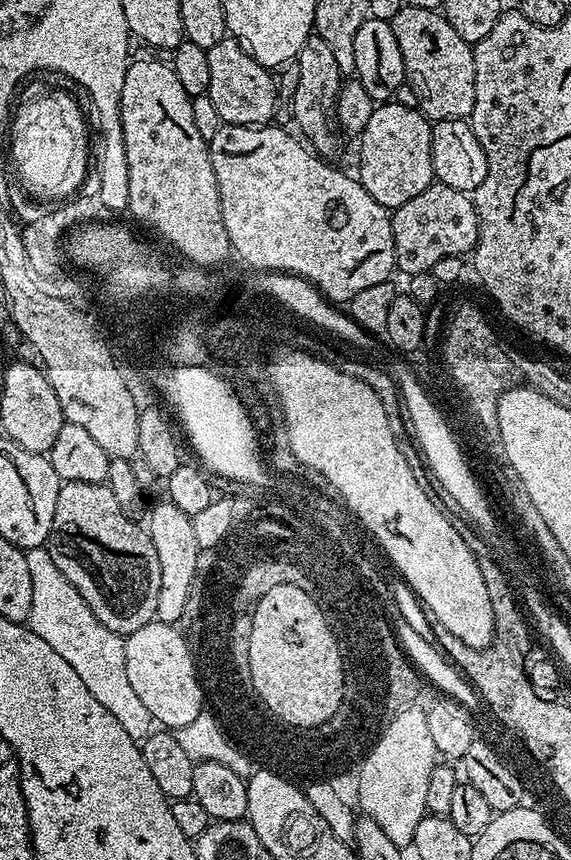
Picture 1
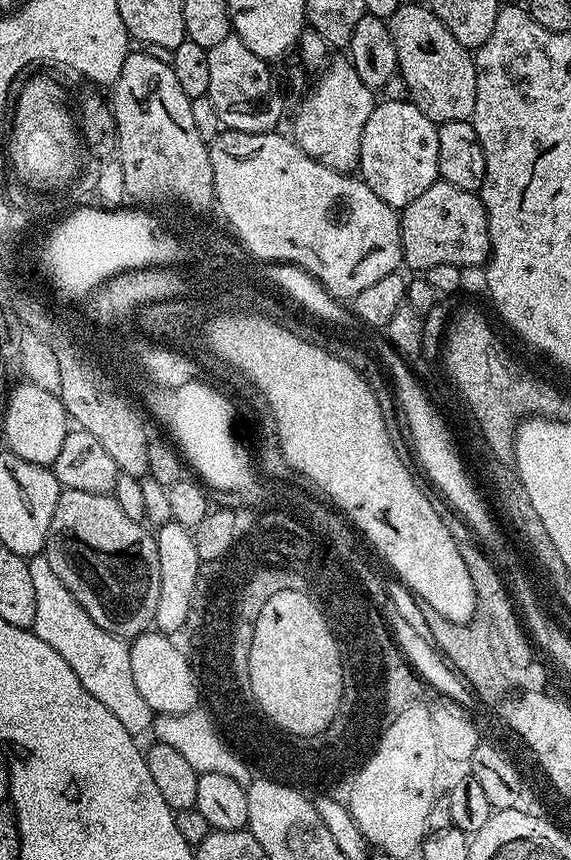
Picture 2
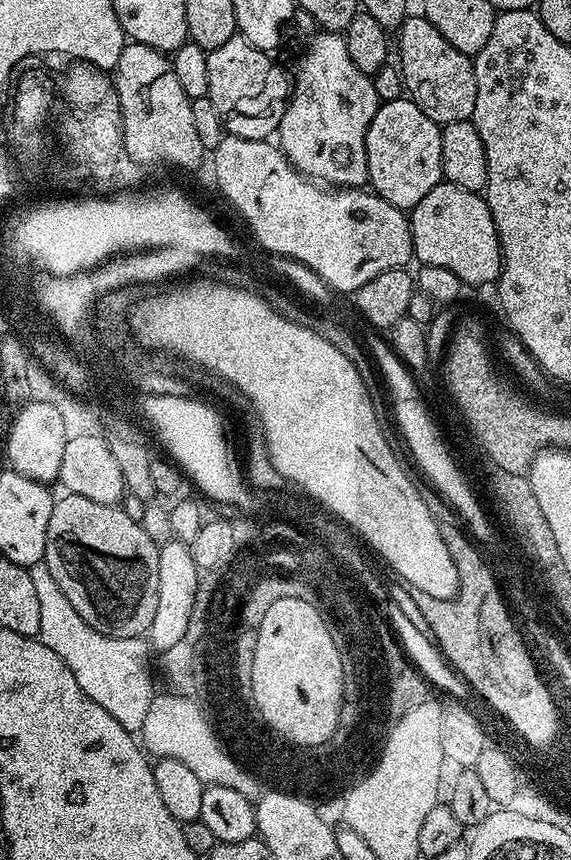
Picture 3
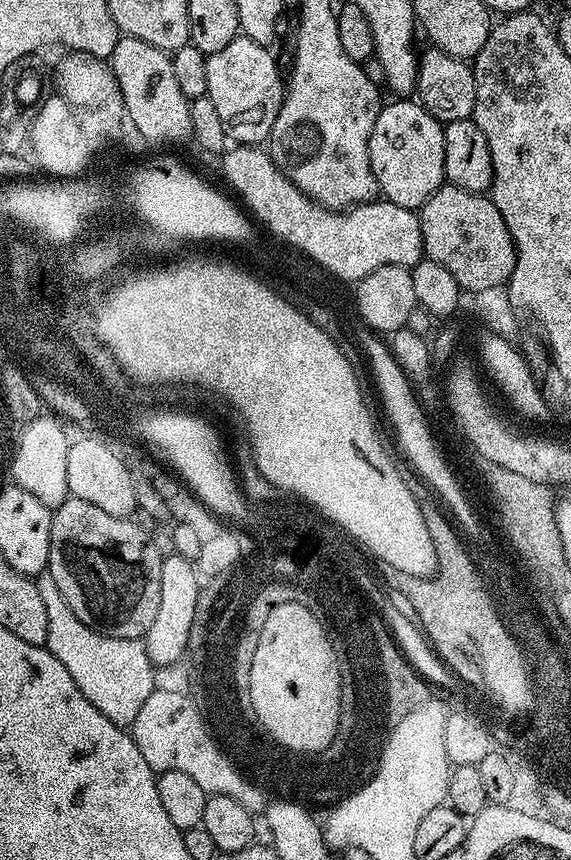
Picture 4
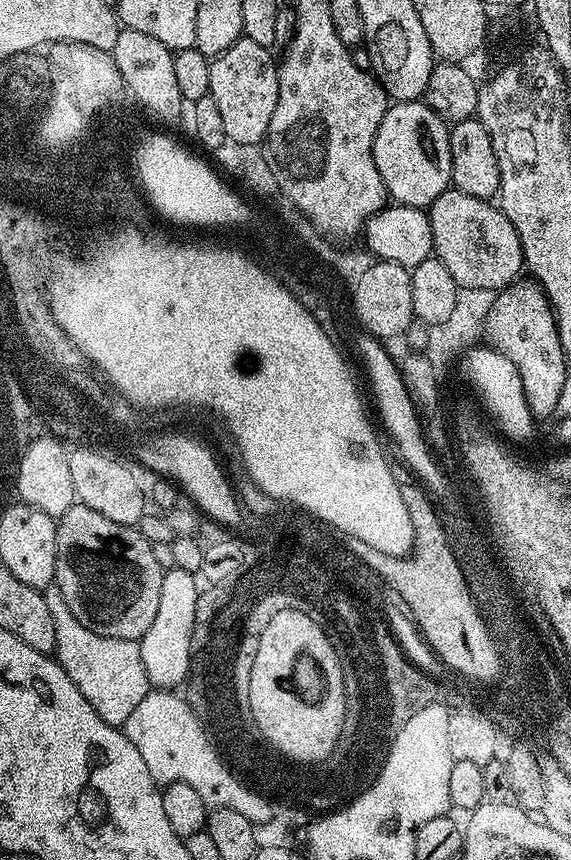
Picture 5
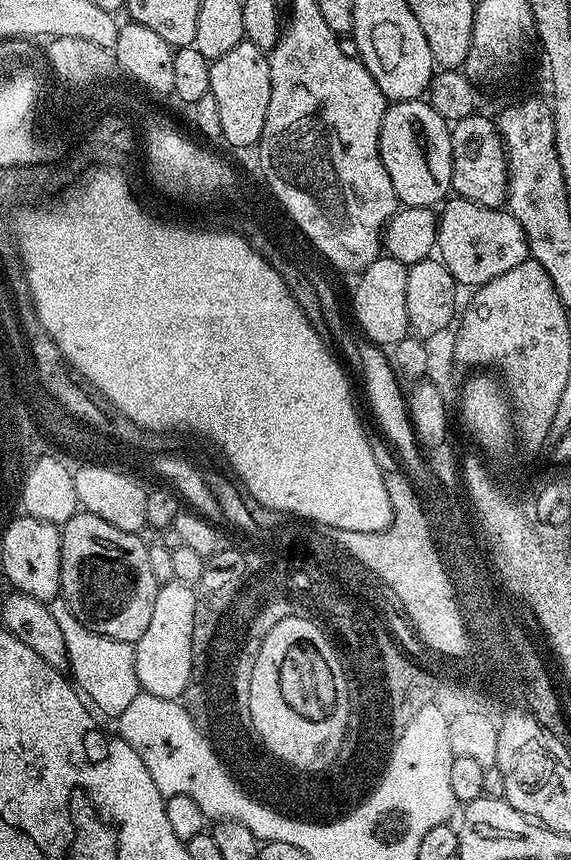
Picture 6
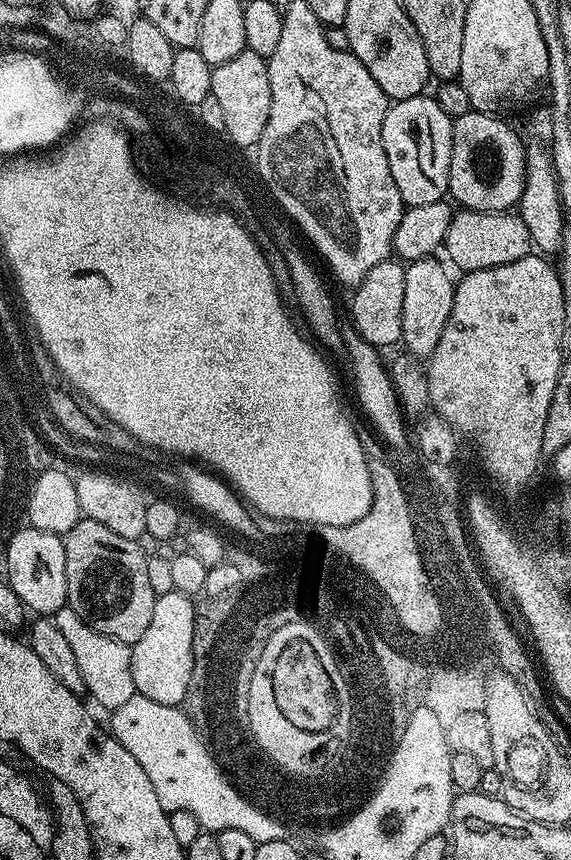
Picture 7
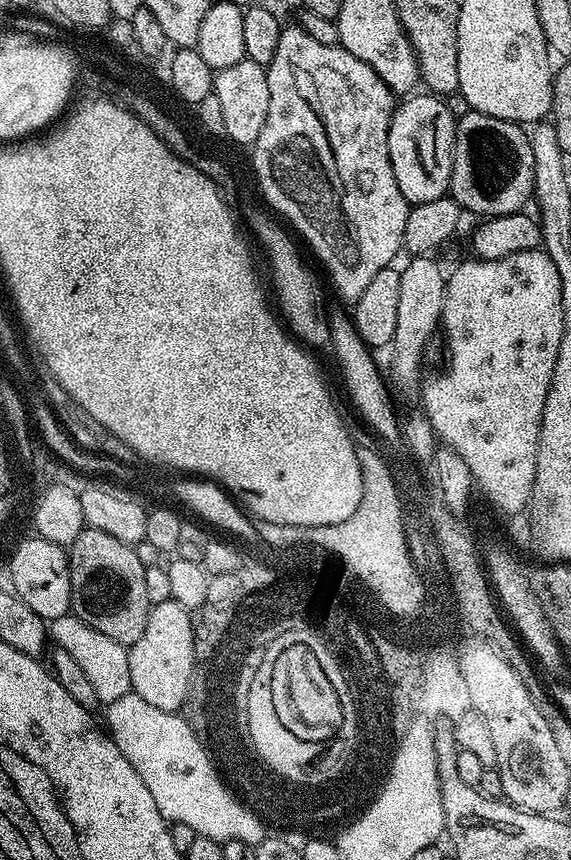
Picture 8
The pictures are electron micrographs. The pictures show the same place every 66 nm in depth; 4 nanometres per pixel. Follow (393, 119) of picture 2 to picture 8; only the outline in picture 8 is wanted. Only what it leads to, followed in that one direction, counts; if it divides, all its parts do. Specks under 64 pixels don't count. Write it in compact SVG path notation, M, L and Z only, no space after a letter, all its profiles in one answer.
M409 95L405 104L395 105L388 131L390 166L394 166L394 179L398 182L398 190L402 190L402 198L406 198L412 206L434 202L434 198L449 195L457 122L457 117L439 95L416 95Z

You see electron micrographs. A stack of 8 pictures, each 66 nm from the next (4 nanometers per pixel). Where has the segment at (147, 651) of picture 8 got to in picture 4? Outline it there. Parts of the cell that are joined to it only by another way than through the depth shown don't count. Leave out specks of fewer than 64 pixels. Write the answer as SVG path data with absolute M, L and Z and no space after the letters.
M175 554L164 557L158 614L148 633L142 637L153 665L172 664L180 655L183 657L188 652L188 640L191 637L191 628L194 626L194 610L198 606L201 587L202 580L193 561Z

